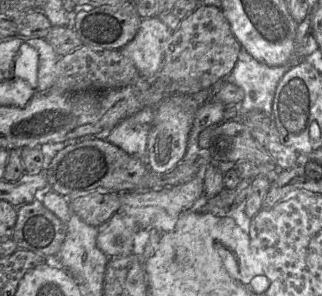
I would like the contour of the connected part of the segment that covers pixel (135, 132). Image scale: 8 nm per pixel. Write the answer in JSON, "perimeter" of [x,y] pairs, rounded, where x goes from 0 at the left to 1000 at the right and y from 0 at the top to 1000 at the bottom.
{"perimeter":[[[450,361],[388,399],[335,446],[332,473],[401,524],[457,547],[457,476],[478,375],[475,361]]]}

